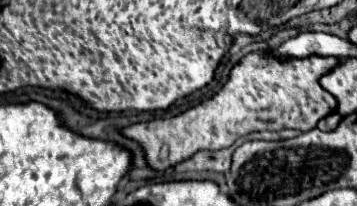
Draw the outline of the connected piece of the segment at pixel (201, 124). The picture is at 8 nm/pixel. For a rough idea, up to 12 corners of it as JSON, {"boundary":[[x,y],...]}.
{"boundary":[[250,52],[214,98],[124,128],[166,170],[336,112],[340,60]]}

